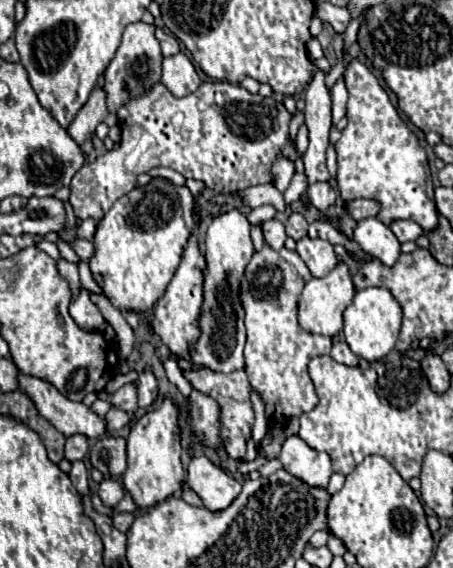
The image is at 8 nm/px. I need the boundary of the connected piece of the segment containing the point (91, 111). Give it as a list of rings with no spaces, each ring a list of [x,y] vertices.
[[[94,87],[86,105],[78,111],[74,121],[68,127],[68,133],[76,139],[78,145],[82,145],[86,139],[90,139],[96,131],[96,127],[106,121],[108,107],[106,107],[106,91],[102,87]]]

